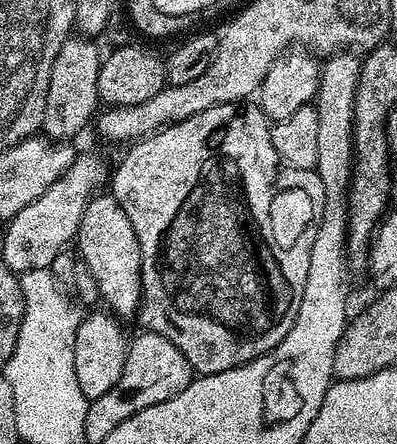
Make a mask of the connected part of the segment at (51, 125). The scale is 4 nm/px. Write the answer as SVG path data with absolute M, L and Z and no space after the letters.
M85 36L66 37L55 56L55 64L51 68L51 80L47 88L47 104L45 115L41 121L44 133L58 134L58 139L73 138L85 125L94 121L99 110L97 80L102 64L102 55L97 55L96 41Z

